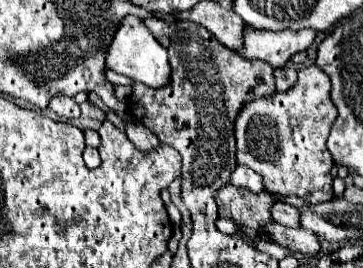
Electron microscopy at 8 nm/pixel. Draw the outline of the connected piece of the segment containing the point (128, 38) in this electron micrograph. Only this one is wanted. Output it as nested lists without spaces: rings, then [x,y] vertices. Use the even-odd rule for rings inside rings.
[[[127,16],[119,24],[117,34],[111,40],[111,46],[107,48],[105,64],[109,70],[127,76],[133,82],[141,82],[145,86],[157,88],[157,86],[165,86],[169,82],[171,68],[167,62],[167,50],[163,50],[163,46],[153,38],[153,34],[147,30],[143,20],[139,20],[135,16]]]

